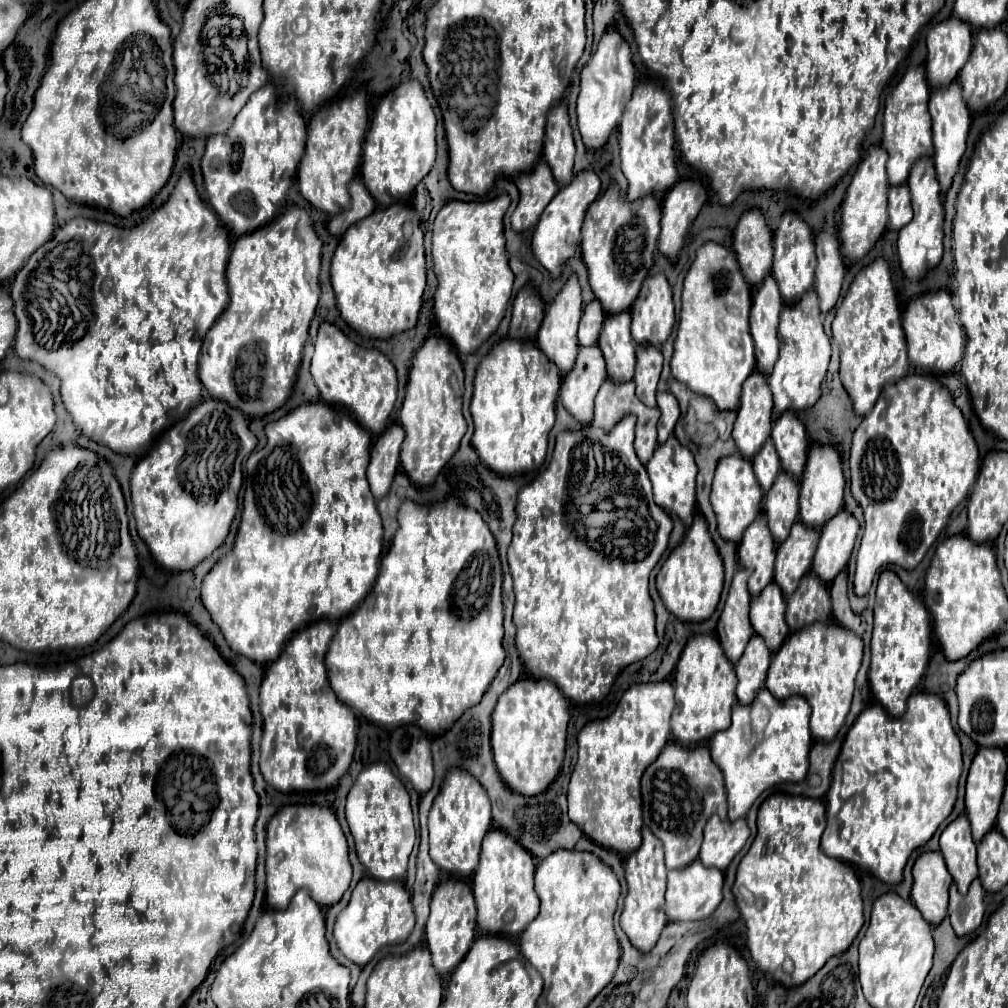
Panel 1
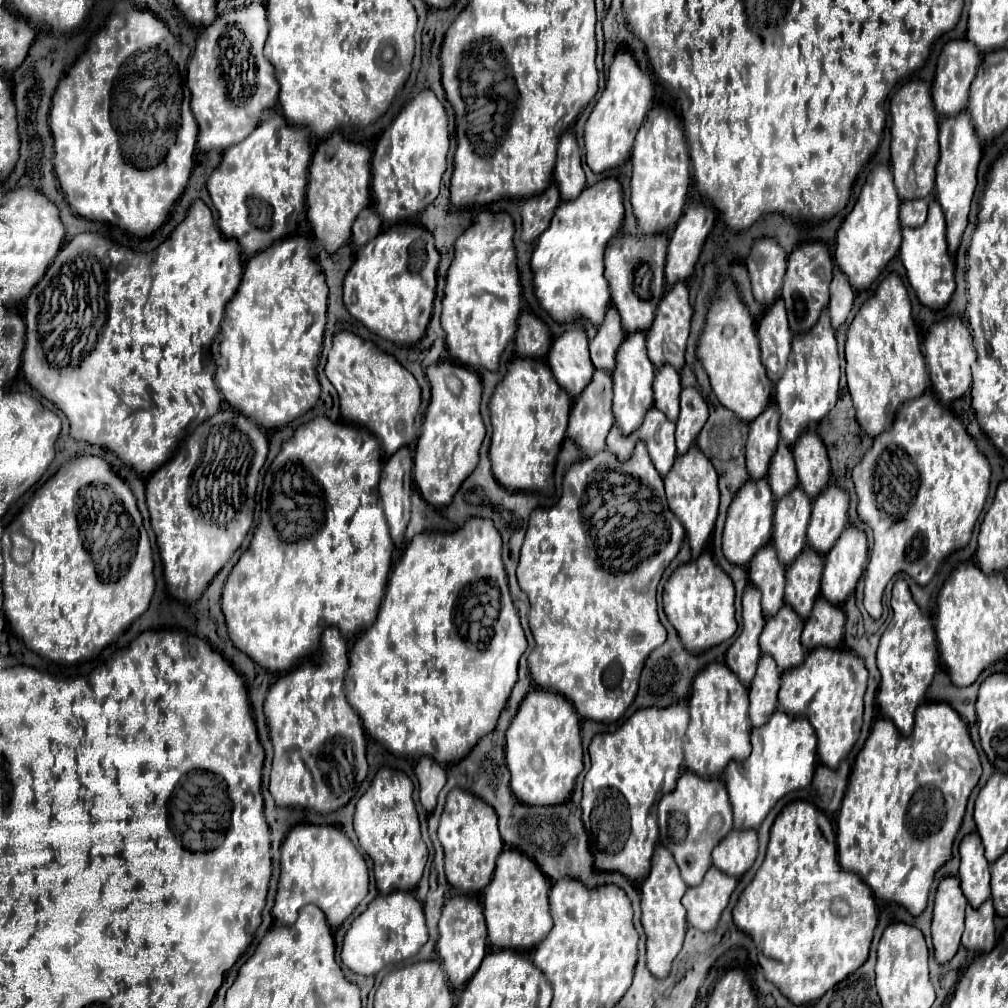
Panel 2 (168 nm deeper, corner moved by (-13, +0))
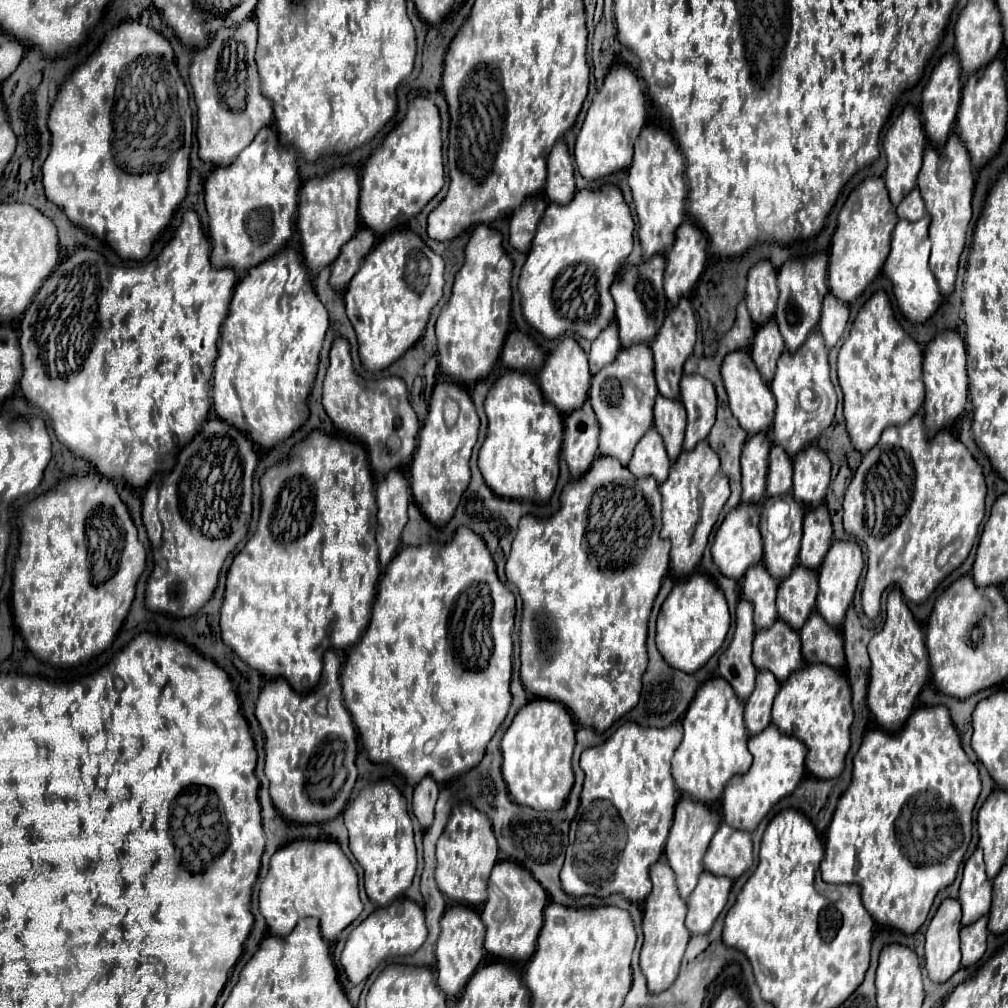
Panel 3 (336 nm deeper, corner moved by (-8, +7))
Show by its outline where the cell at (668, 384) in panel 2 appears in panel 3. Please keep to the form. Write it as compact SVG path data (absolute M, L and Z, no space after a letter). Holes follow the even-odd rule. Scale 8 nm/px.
M656 397L654 405L654 427L664 437L670 459L674 461L682 453L682 433L686 427L686 411L680 401L670 397Z

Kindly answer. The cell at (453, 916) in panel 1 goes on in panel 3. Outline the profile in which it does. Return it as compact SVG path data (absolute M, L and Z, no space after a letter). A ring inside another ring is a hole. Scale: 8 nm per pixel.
M454 905L444 913L442 933L436 943L436 969L438 969L438 985L446 995L450 997L460 995L464 985L480 965L484 957L484 933L486 927L482 925L482 919L474 909L466 905Z

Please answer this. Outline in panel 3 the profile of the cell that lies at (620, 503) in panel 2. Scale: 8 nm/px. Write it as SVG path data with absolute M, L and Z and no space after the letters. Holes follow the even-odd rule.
M598 455L596 461L590 465L590 469L580 477L568 481L560 495L560 507L558 511L548 519L538 519L534 515L522 517L518 525L518 533L510 551L510 557L506 561L506 577L510 583L514 583L520 591L520 597L524 601L524 615L522 615L522 627L520 627L520 645L522 645L522 685L526 691L534 697L560 701L566 705L568 711L574 713L574 719L578 719L580 725L588 727L592 725L598 733L606 731L614 721L618 721L624 713L628 713L640 697L642 689L642 673L646 671L646 633L648 633L648 617L652 603L658 595L658 589L662 585L662 577L670 565L670 543L662 541L660 537L662 529L662 509L660 509L660 493L658 483L654 477L634 477L626 467L622 467L614 457Z

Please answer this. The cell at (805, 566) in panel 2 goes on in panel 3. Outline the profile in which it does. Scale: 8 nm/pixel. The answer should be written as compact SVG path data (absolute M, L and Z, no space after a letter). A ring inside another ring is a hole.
M796 565L792 573L778 585L776 595L778 617L798 631L816 607L816 593L818 593L816 571Z

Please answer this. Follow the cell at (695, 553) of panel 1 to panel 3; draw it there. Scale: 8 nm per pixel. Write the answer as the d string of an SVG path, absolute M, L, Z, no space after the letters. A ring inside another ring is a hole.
M692 573L686 581L676 581L670 595L662 603L656 629L656 645L662 657L676 669L694 673L724 643L730 629L730 611L724 593L704 573Z

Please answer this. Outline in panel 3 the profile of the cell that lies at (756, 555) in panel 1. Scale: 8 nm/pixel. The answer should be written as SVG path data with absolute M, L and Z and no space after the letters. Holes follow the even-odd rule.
M762 561L752 565L742 577L742 595L754 603L754 623L758 629L766 629L778 619L774 603L776 591L778 579L768 573Z

